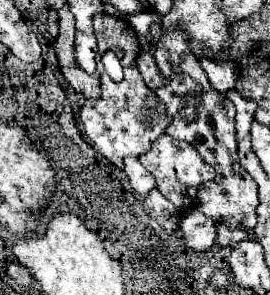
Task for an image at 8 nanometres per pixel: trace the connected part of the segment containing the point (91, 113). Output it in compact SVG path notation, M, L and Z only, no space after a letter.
M132 64L124 68L122 82L112 82L108 74L102 74L102 94L86 100L80 112L80 122L92 146L116 168L122 168L126 156L140 156L152 148L152 144L166 132L170 116L166 114L166 108L158 104L154 92L144 84L138 66Z

